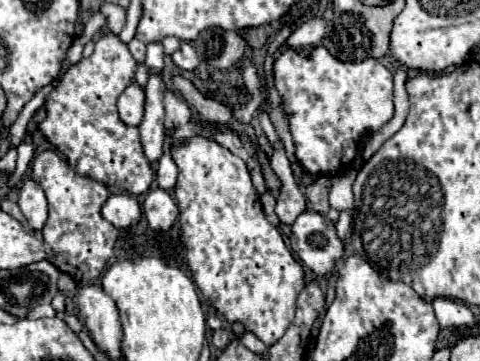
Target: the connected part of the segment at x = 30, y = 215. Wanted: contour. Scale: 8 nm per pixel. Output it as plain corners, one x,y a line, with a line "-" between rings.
26,179
20,187
20,197
18,197
18,205
28,221
28,225
36,231
40,231
46,223
46,217
48,217
48,203
46,203
46,197
44,197
44,191
42,187
32,181
32,179

